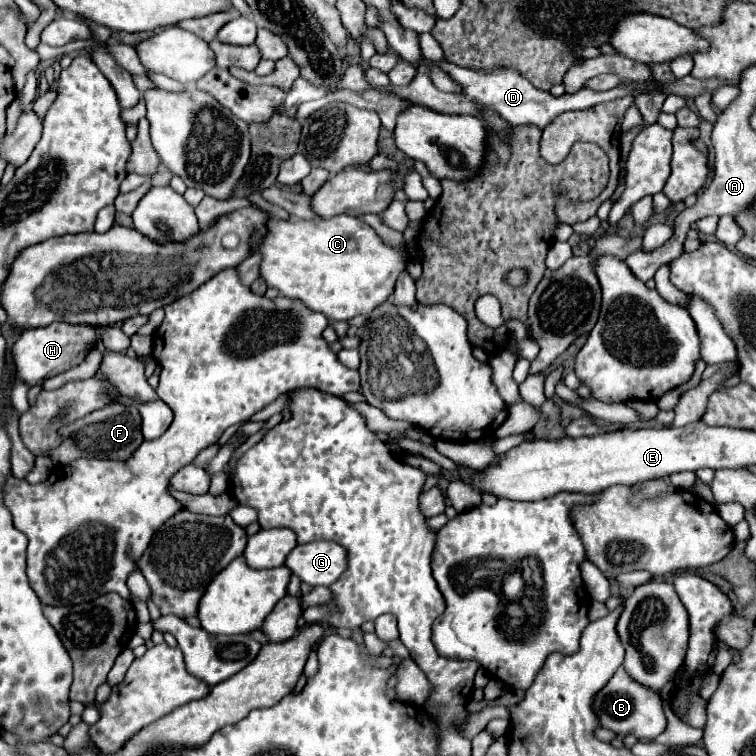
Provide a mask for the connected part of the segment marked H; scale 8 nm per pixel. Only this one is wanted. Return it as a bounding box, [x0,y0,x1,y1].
[12,322,98,386]

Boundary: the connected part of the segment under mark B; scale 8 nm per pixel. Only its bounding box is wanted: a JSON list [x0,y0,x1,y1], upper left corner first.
[594,668,666,740]

